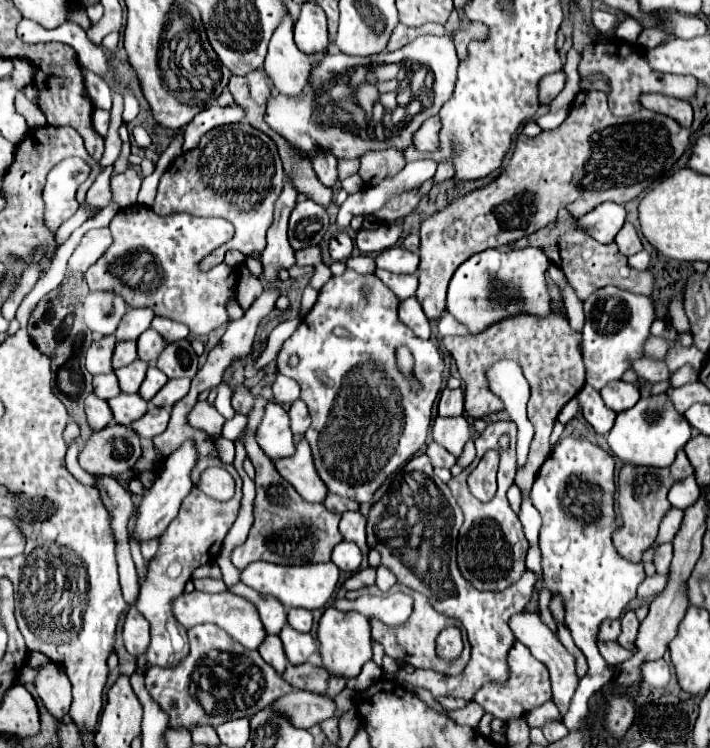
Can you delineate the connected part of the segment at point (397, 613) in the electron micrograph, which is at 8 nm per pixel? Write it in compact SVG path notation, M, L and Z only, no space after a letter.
M393 593L387 597L371 597L363 595L355 601L339 598L333 603L339 611L357 611L365 615L369 621L379 619L383 623L394 623L394 626L403 625L413 610L413 598L403 593Z

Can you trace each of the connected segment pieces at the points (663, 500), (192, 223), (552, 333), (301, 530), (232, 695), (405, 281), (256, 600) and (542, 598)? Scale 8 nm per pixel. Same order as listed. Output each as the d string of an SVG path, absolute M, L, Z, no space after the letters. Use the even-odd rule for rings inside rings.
M679 451L675 463L669 467L657 469L657 467L637 467L637 465L623 465L617 479L617 499L619 499L619 513L623 519L621 529L613 535L613 543L617 551L633 563L641 563L643 553L655 543L659 523L663 515L671 509L671 503L667 501L667 491L675 481L681 481L689 475L693 475L693 467L685 455L685 451Z
M133 205L133 207L117 211L117 215L109 223L109 229L115 237L111 247L103 253L103 257L97 263L93 263L85 271L85 279L87 279L91 291L115 291L117 295L123 297L123 301L129 307L149 307L159 317L175 319L175 321L187 325L193 335L209 335L211 331L215 331L217 327L221 327L229 321L225 303L235 293L237 271L227 267L225 263L219 263L219 265L211 267L209 271L201 271L199 263L215 247L227 243L233 237L231 223L227 223L225 219L191 217L187 213L159 217L149 207Z
M517 313L497 321L495 325L487 327L477 335L443 337L443 345L453 355L459 375L465 383L465 411L475 419L503 409L503 403L499 403L499 399L491 395L483 371L499 359L515 359L523 367L523 375L531 383L531 399L529 399L527 415L535 427L535 437L531 443L531 453L527 455L527 463L519 467L515 475L515 485L521 489L521 495L525 497L525 493L529 493L535 481L539 467L551 453L549 435L559 411L585 385L585 367L581 359L581 335L569 329L565 315L551 313L551 315L539 317L529 313Z
M245 435L245 449L255 465L255 485L257 485L257 497L255 497L255 521L249 531L249 537L243 545L239 545L231 561L235 567L247 567L253 561L263 559L267 551L269 563L279 565L303 565L303 563L319 563L319 561L331 561L331 551L337 543L343 541L339 533L339 513L327 511L323 505L313 505L303 501L297 491L277 475L273 461L263 455L261 447L257 445L253 435Z
M213 623L195 625L189 633L189 655L173 667L149 667L145 671L145 687L153 701L167 713L169 727L171 729L187 729L191 731L197 723L217 727L225 721L239 719L239 717L253 717L257 711L269 707L279 697L293 691L293 685L289 685L269 663L265 663L259 655L259 651L249 651L235 639L231 639L223 629L219 629ZM201 703L215 703L215 713L207 713Z
M377 269L375 275L399 297L399 301L413 297L417 291L417 275L395 275L381 269Z
M235 583L233 587L229 587L229 591L249 599L257 607L257 611L261 615L261 621L263 621L263 627L265 627L267 633L279 633L285 627L287 611L275 597L251 591L251 587L245 587L243 583Z
M541 589L538 600L538 613L541 620L552 630L557 632L556 622L549 610L551 593L547 589Z

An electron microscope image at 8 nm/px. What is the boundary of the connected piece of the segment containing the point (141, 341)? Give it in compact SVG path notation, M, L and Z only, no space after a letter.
M147 329L145 333L141 333L141 337L137 339L137 347L139 347L139 359L145 363L155 363L159 353L165 347L165 341L159 333L155 333L153 329Z

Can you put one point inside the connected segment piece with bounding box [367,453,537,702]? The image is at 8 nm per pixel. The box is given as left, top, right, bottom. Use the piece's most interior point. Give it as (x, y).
(414, 526)

